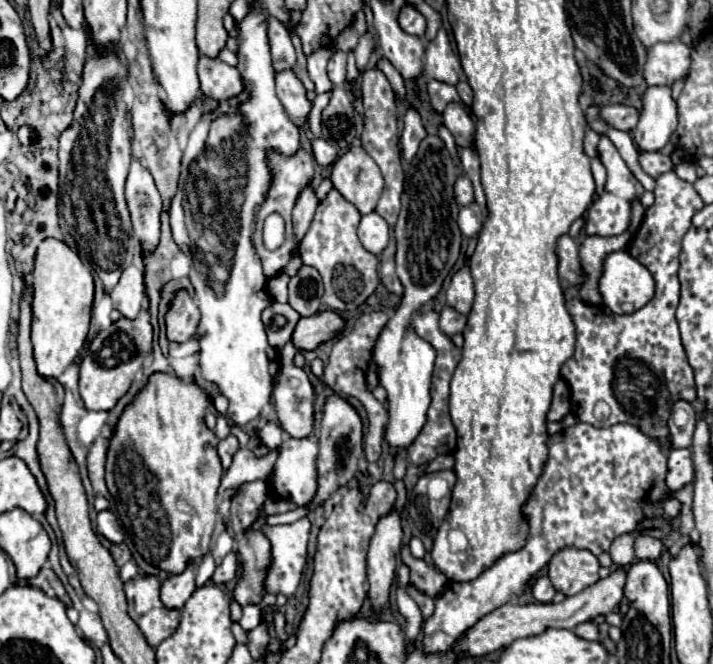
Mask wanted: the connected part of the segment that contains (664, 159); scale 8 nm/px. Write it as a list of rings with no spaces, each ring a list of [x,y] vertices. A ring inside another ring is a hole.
[[[640,152],[640,166],[652,178],[658,178],[660,174],[664,174],[664,172],[674,168],[670,156],[662,154],[662,152]]]

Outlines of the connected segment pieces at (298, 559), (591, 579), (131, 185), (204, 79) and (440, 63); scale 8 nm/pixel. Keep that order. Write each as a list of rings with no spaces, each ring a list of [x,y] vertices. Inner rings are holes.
[[[296,520],[284,526],[262,526],[262,532],[272,542],[272,566],[266,578],[266,592],[292,596],[306,564],[310,522]]]
[[[572,546],[558,550],[548,562],[548,578],[552,586],[564,596],[574,596],[594,584],[600,578],[598,570],[598,558],[590,550]]]
[[[132,158],[130,174],[126,178],[126,202],[142,248],[154,250],[160,238],[162,200],[150,172],[136,158]]]
[[[202,54],[198,58],[198,78],[200,78],[200,90],[216,100],[236,96],[244,88],[236,68],[224,64],[218,58],[204,58]]]
[[[443,27],[438,30],[436,40],[432,40],[426,46],[426,56],[424,58],[426,58],[424,74],[428,78],[434,78],[434,80],[440,80],[440,82],[456,86],[456,82],[460,80],[462,66],[460,66],[458,54],[450,46],[448,34],[446,34],[446,30]]]

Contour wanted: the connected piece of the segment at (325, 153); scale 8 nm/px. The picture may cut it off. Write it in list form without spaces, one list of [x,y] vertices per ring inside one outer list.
[[[316,138],[312,142],[312,150],[314,150],[314,158],[320,166],[330,166],[338,158],[338,148],[332,146],[330,142],[326,142],[324,138]]]

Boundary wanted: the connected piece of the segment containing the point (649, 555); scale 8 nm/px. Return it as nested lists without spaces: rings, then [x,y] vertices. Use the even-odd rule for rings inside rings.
[[[640,534],[634,542],[634,552],[636,552],[638,560],[656,560],[662,552],[662,542],[652,536]]]

